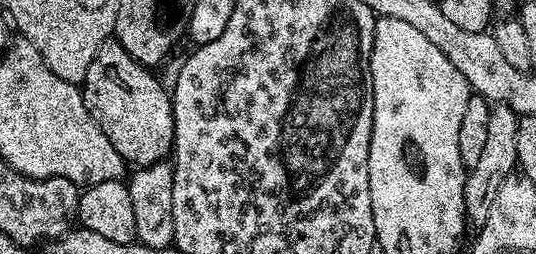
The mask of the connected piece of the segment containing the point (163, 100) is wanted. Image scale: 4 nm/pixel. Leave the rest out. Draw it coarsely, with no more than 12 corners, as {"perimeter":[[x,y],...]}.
{"perimeter":[[109,39],[86,111],[129,166],[174,149],[169,90]]}

